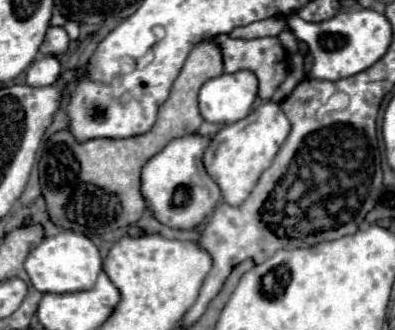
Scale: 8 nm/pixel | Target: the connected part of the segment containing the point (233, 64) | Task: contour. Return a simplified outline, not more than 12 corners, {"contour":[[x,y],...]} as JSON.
{"contour":[[216,35],[224,71],[254,71],[258,95],[272,99],[288,63],[278,37]]}

